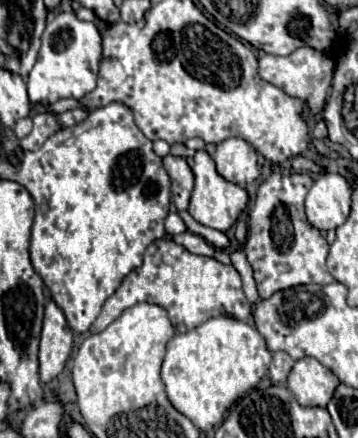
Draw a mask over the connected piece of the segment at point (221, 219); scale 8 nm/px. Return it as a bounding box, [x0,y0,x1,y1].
[188,150,248,232]

